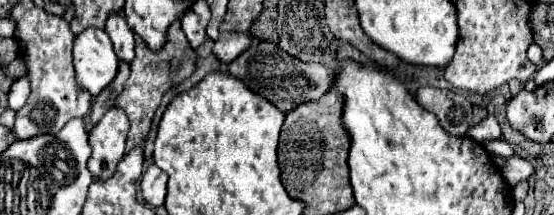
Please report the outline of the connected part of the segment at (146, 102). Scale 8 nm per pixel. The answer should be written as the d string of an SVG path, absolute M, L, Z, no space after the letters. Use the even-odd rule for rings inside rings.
M173 21L169 25L167 43L159 51L151 51L145 45L145 41L139 35L135 35L135 59L131 61L131 75L125 81L125 87L115 103L117 107L121 107L127 113L129 123L131 123L129 135L127 135L127 151L131 151L133 147L137 147L139 143L145 141L163 93L169 91L171 87L179 85L183 79L187 79L195 69L195 61L197 61L197 53L189 45L179 21Z

